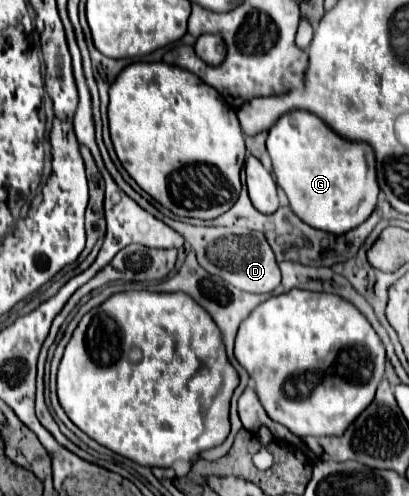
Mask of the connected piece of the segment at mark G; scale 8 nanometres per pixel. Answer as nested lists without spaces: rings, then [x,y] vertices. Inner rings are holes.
[[[306,110],[284,114],[268,132],[266,140],[276,184],[288,196],[292,212],[308,226],[330,234],[344,234],[360,226],[378,200],[376,162],[368,144],[348,142],[336,136],[318,116]]]

